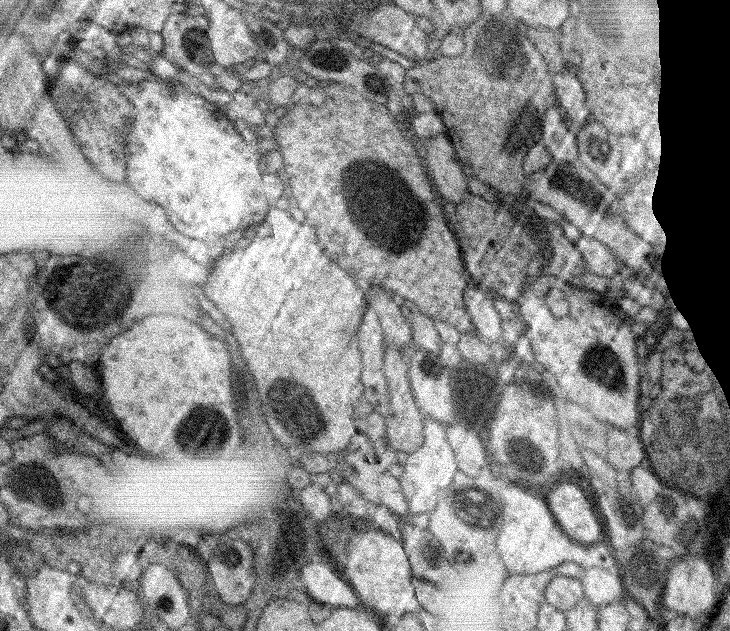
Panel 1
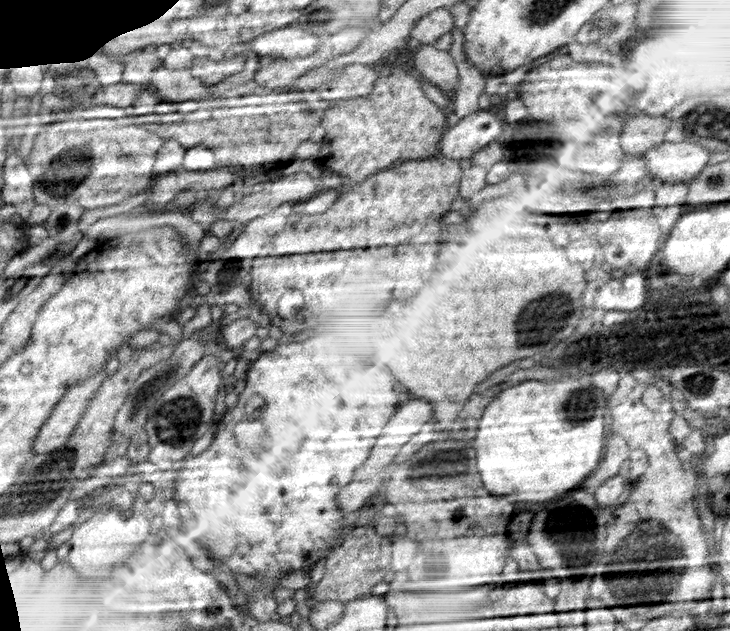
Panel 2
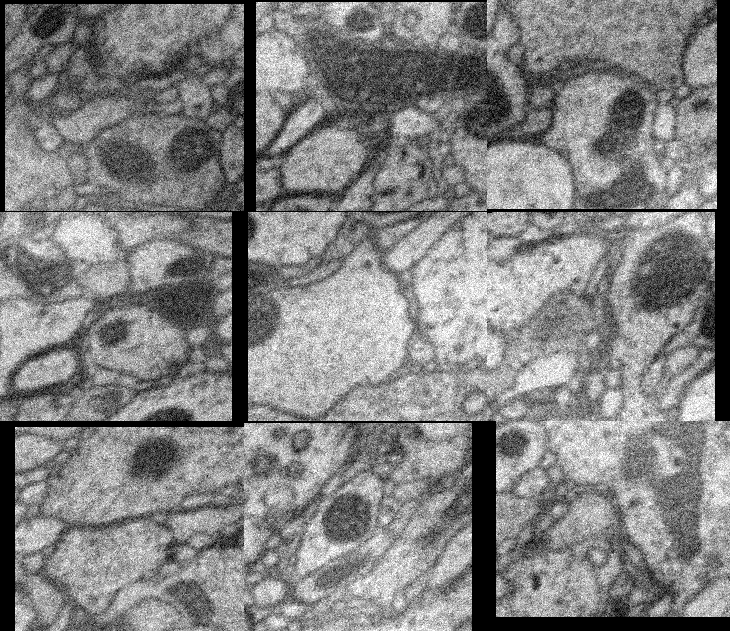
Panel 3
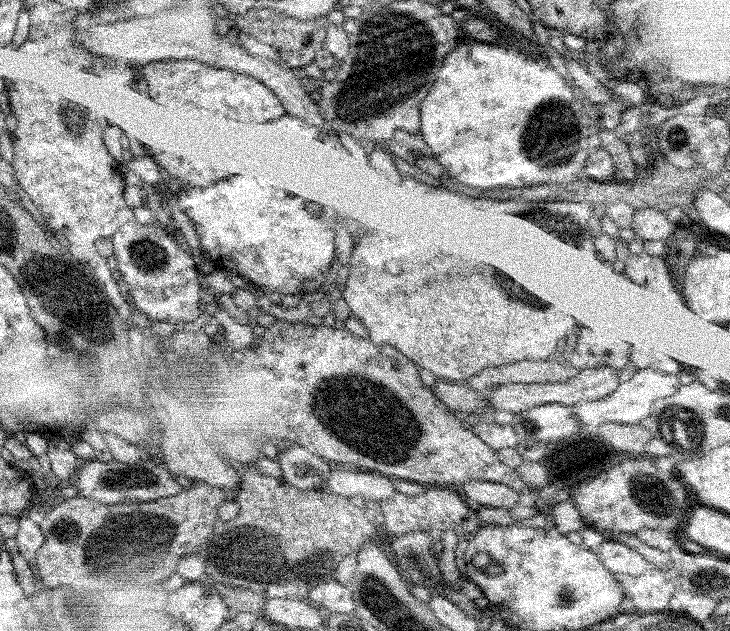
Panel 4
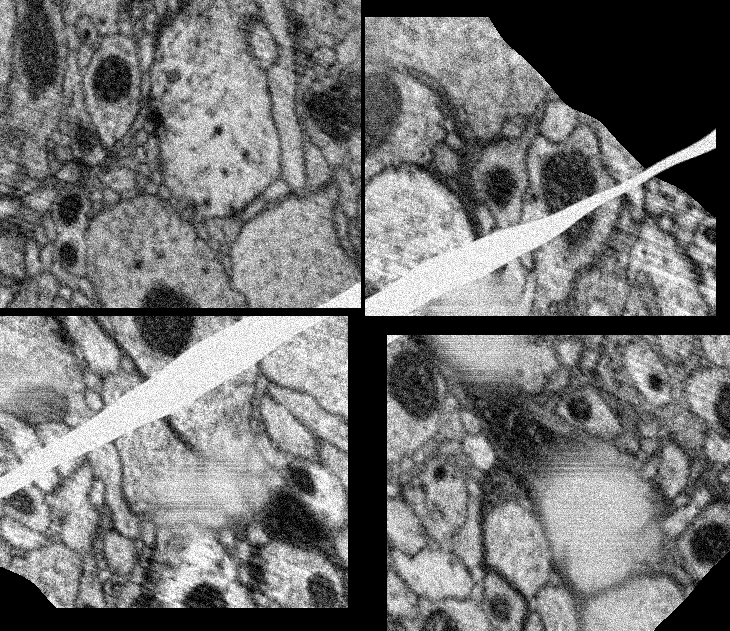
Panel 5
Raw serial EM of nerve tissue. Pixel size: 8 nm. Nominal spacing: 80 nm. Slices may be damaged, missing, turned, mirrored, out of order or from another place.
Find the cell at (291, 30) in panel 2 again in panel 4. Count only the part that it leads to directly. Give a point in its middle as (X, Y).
(297, 614)

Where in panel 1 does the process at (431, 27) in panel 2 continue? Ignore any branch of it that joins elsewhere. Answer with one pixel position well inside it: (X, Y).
(600, 260)

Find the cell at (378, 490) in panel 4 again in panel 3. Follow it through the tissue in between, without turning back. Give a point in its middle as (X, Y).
(182, 525)

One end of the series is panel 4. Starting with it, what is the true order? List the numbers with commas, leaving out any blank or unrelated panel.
4, 1, 5, 3, 2

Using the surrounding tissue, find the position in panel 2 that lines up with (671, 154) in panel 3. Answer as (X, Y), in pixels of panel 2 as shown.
(385, 520)

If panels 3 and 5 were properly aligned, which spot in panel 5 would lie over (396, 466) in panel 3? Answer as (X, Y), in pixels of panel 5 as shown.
(109, 11)

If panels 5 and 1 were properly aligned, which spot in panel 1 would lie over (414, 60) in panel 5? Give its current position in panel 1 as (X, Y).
(13, 300)

